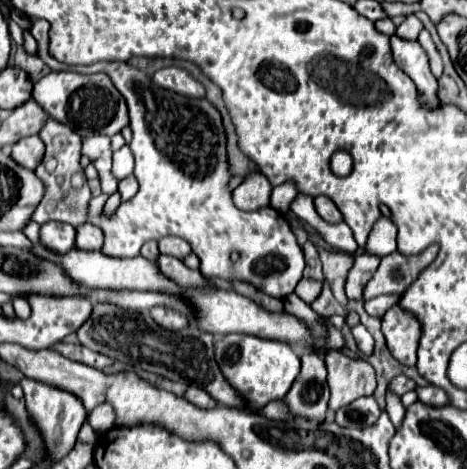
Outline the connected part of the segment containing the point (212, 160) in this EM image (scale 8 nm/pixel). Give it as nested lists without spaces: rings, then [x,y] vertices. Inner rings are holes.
[[[32,21],[30,33],[38,41],[38,57],[52,71],[74,69],[82,75],[108,73],[114,87],[120,89],[128,105],[130,129],[132,129],[132,141],[128,143],[128,147],[136,161],[134,175],[138,179],[140,189],[132,199],[122,201],[120,207],[112,215],[104,215],[104,213],[100,215],[100,229],[104,233],[104,245],[100,251],[110,253],[112,257],[136,257],[140,255],[140,247],[144,245],[144,241],[160,239],[166,235],[176,235],[190,243],[192,251],[200,259],[200,273],[206,277],[220,277],[226,281],[244,281],[276,299],[284,299],[290,293],[294,293],[304,273],[302,247],[298,245],[296,235],[292,233],[288,221],[272,207],[262,207],[258,211],[242,211],[232,203],[230,191],[226,189],[226,183],[230,179],[228,165],[226,165],[226,137],[224,137],[220,113],[214,109],[214,105],[208,103],[206,99],[188,99],[178,93],[160,89],[146,77],[144,71],[130,67],[122,61],[94,63],[90,67],[62,65],[60,61],[54,61],[54,57],[50,57],[48,53],[48,45],[50,45],[48,31],[50,31],[48,21]],[[232,253],[238,253],[236,261],[232,261]]]

